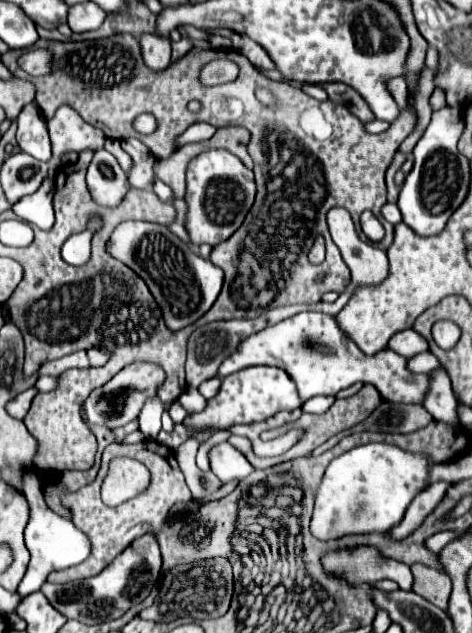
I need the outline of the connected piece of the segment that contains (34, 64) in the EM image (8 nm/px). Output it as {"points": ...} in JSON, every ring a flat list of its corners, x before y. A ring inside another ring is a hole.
{"points":[[47,50,25,52,23,58,19,58,19,66,23,66,23,70,31,76,49,74,51,72,51,54,47,54]]}

